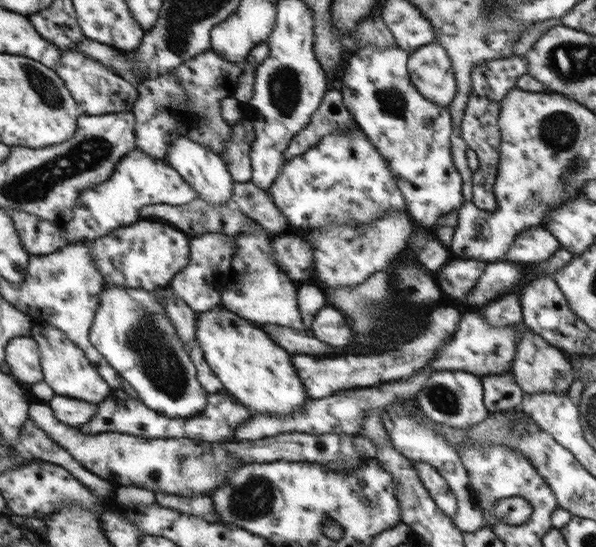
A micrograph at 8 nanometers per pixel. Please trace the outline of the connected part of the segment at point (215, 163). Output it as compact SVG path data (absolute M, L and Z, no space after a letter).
M177 136L170 141L171 149L167 150L167 163L186 183L189 183L197 198L204 199L215 207L221 207L234 196L235 181L231 178L229 167L227 167L225 160L219 155L215 155L213 150L199 145L199 142L193 141L191 138L185 136Z

